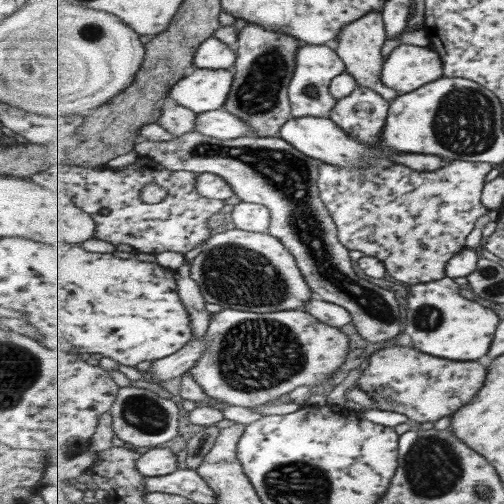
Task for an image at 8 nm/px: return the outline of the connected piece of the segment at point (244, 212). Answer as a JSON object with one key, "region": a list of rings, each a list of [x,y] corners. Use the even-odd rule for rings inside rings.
{"region":[[[241,200],[231,211],[235,227],[249,232],[267,233],[270,230],[271,211],[264,204]]]}

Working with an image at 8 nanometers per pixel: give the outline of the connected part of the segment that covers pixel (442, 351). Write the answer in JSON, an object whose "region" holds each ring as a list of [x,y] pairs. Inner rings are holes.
{"region":[[[449,275],[433,283],[407,286],[407,318],[403,332],[412,338],[415,348],[449,360],[475,361],[483,358],[495,338],[499,316],[475,301],[459,295],[459,284]]]}

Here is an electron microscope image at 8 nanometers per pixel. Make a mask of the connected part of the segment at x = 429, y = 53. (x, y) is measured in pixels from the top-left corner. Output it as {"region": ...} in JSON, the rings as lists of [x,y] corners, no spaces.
{"region":[[[401,44],[387,57],[383,83],[407,94],[444,76],[442,56],[435,49]]]}

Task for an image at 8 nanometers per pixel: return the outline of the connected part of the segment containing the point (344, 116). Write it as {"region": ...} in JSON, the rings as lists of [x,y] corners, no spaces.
{"region":[[[358,86],[351,95],[338,100],[330,118],[370,150],[380,148],[391,101],[375,89]]]}

